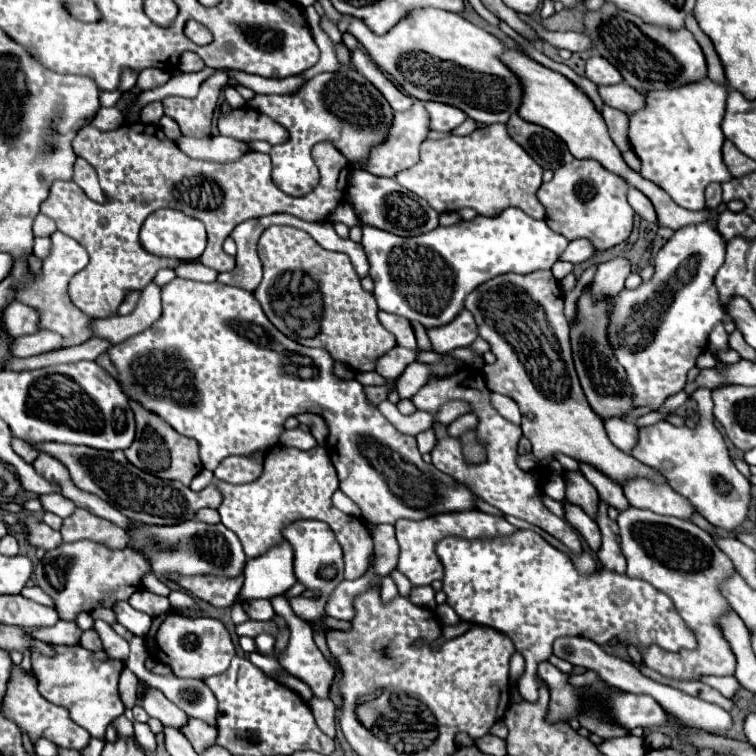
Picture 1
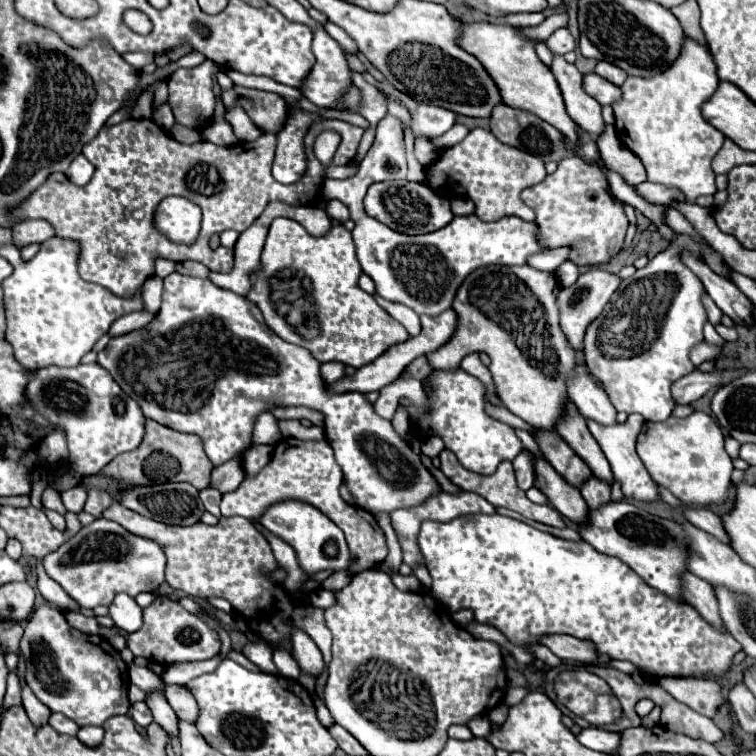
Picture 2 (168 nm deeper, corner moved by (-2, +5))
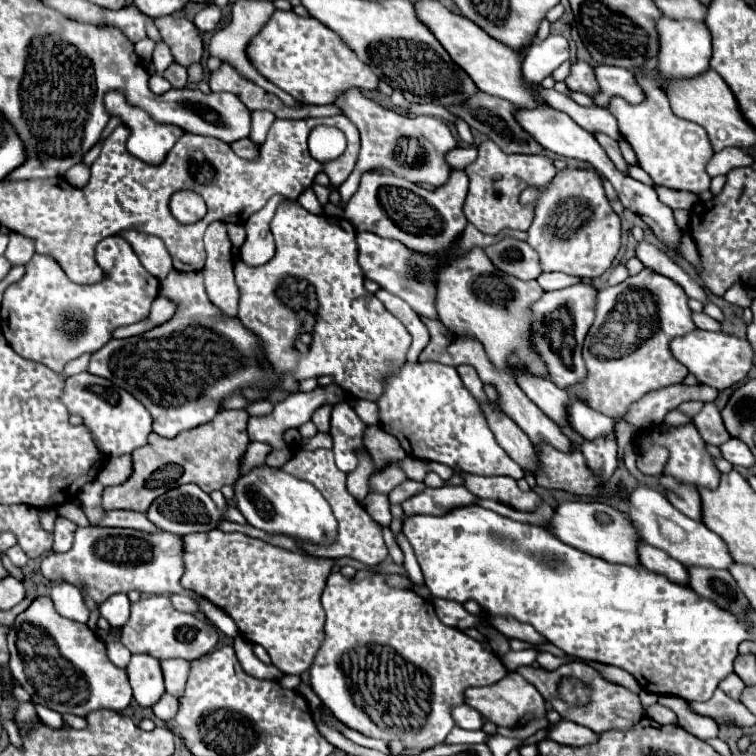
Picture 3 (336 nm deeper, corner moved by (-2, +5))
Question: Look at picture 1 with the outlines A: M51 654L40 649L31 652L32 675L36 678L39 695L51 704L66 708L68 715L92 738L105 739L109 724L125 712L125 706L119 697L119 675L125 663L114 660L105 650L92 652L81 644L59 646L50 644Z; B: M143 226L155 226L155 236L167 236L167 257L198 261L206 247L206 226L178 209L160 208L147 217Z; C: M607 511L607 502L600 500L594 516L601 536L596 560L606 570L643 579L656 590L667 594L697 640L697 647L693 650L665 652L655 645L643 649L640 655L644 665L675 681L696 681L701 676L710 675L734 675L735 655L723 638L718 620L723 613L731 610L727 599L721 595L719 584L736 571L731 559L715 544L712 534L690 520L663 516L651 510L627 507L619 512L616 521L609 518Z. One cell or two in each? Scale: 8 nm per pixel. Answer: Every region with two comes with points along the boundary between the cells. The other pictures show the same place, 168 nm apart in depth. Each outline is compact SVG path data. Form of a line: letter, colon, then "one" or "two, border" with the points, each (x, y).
A: one
B: one
C: two, border (616, 521), (615, 525), (618, 528), (619, 539), (618, 547), (626, 563), (626, 572)

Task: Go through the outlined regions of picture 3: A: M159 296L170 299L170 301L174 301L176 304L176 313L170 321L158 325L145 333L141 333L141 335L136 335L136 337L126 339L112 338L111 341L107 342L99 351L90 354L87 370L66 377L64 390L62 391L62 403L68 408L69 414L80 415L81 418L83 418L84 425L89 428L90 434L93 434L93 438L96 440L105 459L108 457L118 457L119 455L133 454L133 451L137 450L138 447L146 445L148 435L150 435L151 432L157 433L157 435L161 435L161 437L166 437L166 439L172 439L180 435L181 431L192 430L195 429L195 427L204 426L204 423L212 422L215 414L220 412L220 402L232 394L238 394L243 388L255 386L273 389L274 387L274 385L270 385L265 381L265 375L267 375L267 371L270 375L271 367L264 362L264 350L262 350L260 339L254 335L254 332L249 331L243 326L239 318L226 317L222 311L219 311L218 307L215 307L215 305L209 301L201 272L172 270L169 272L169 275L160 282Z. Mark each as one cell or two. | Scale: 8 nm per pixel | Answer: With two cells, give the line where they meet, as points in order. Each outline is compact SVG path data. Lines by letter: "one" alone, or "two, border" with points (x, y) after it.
A: two, border (86, 371), (107, 378), (139, 400), (152, 418), (152, 431)

